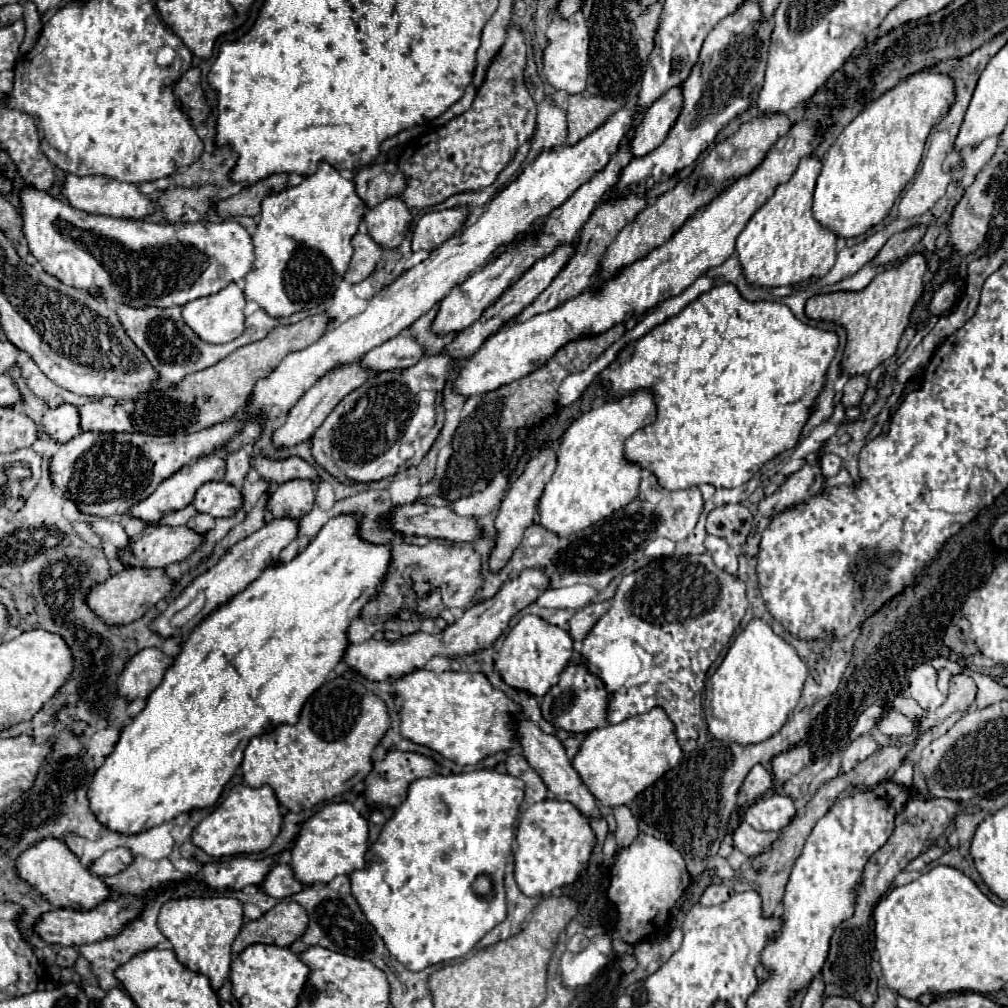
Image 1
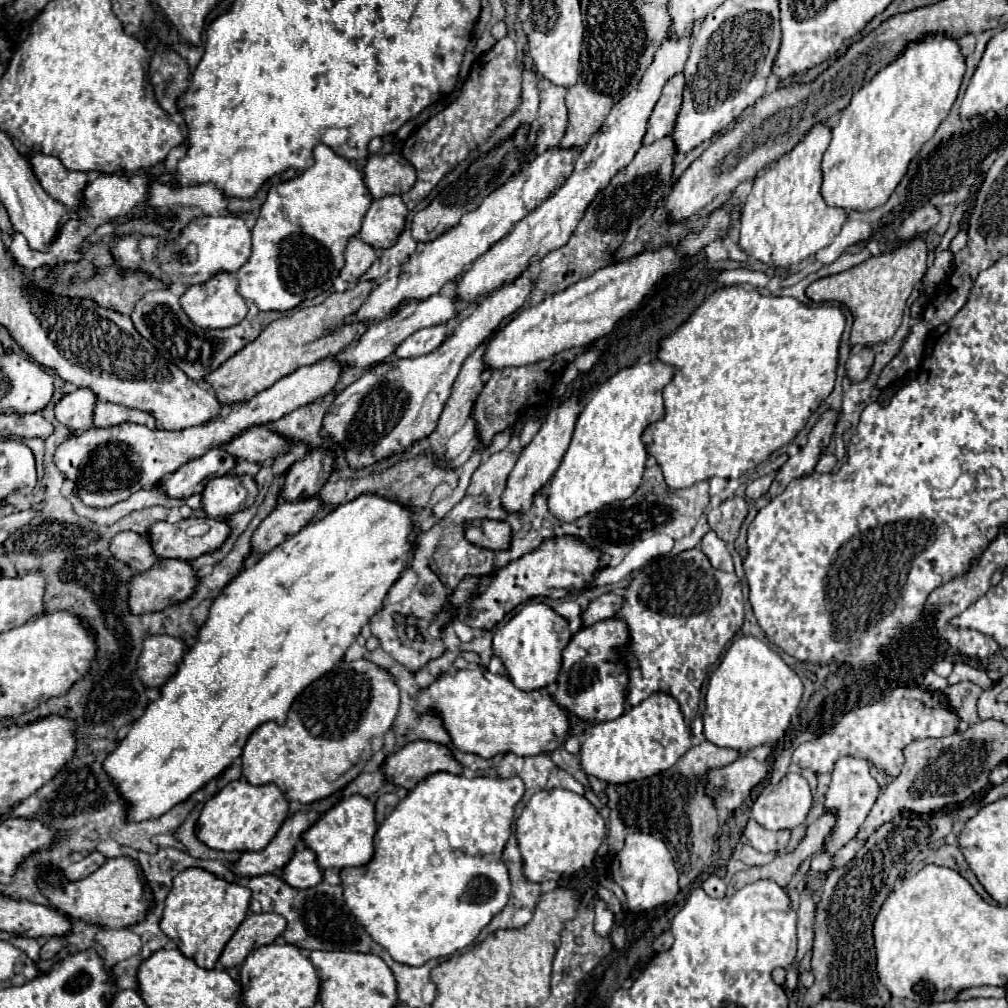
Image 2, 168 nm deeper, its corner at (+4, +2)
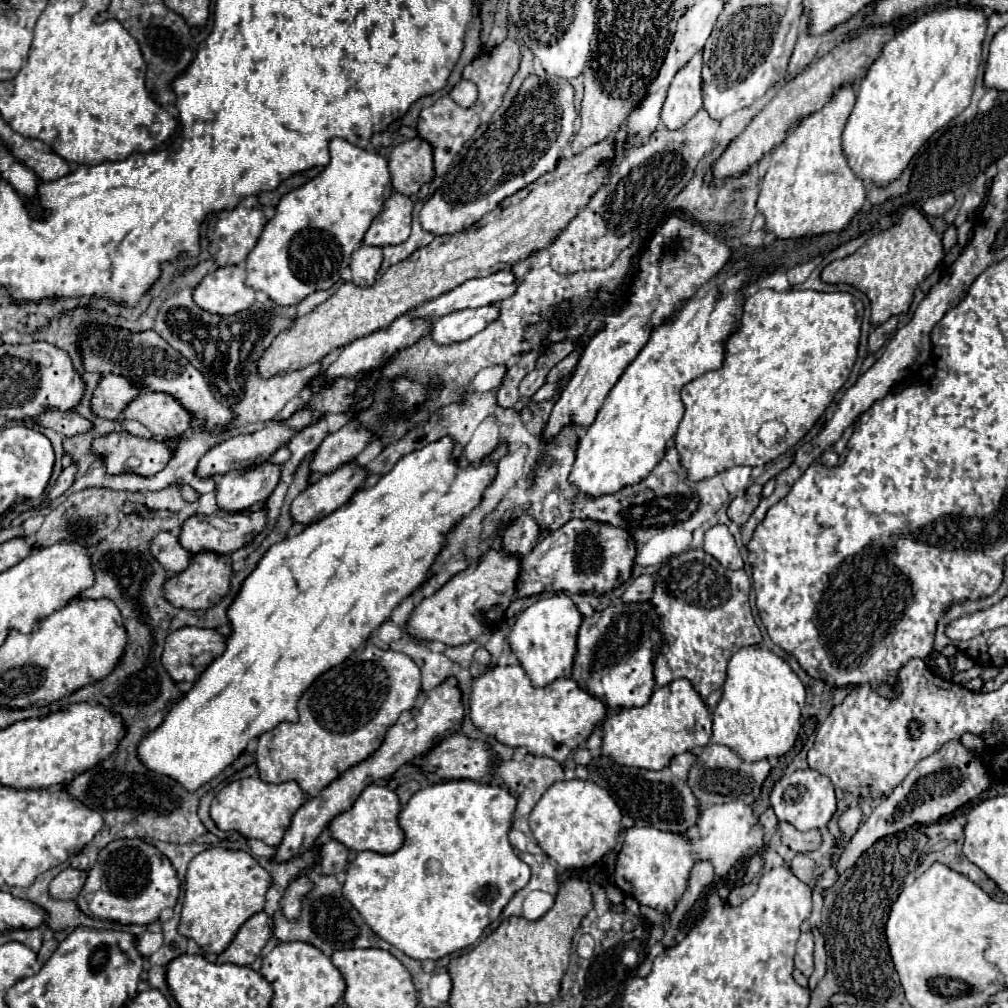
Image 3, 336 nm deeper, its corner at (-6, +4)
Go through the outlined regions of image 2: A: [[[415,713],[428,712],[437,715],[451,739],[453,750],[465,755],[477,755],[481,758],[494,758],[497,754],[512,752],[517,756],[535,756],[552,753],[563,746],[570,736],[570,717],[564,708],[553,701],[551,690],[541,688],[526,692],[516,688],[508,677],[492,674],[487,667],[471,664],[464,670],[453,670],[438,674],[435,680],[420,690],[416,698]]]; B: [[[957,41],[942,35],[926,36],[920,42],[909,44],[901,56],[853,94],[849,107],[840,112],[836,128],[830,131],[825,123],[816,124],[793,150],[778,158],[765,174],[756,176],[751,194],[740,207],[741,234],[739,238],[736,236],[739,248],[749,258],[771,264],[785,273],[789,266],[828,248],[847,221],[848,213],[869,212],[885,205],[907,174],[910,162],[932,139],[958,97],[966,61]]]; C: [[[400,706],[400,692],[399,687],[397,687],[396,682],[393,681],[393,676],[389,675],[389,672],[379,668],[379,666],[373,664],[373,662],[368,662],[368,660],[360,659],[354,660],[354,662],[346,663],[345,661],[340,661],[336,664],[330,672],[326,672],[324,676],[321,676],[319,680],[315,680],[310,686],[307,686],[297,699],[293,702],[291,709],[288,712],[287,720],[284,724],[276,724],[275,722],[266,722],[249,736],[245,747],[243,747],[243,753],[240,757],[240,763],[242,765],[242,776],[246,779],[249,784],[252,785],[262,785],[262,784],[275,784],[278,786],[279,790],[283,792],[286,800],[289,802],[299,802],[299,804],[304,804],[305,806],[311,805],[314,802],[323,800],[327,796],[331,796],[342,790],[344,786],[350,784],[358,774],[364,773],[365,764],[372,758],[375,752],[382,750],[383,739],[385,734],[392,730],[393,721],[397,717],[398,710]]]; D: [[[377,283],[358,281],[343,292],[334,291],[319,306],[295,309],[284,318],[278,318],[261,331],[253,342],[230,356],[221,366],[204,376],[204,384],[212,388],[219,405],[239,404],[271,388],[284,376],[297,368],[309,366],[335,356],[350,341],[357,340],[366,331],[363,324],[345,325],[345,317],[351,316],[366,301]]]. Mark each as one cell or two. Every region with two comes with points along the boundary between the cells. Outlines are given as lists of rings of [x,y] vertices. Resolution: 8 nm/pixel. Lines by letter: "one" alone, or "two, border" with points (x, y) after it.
A: one
B: two, border (831, 131), (830, 142), (820, 161), (819, 192), (828, 205), (840, 207), (847, 213)
C: one
D: one

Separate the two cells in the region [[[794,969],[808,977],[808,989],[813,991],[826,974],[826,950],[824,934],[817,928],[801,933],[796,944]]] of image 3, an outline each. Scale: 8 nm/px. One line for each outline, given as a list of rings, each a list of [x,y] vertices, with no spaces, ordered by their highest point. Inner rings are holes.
[[[812,928],[811,934],[814,938],[814,972],[811,977],[808,977],[808,989],[813,991],[826,974],[826,950],[822,931]]]
[[[811,931],[801,933],[796,944],[794,969],[799,969],[806,977],[814,972],[814,938]]]

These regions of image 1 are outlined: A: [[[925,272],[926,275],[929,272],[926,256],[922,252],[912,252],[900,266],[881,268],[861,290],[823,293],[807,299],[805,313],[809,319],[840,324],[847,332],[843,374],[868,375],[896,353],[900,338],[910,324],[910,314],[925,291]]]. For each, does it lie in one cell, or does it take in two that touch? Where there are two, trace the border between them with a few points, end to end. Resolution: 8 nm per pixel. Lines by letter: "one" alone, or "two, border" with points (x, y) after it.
A: one

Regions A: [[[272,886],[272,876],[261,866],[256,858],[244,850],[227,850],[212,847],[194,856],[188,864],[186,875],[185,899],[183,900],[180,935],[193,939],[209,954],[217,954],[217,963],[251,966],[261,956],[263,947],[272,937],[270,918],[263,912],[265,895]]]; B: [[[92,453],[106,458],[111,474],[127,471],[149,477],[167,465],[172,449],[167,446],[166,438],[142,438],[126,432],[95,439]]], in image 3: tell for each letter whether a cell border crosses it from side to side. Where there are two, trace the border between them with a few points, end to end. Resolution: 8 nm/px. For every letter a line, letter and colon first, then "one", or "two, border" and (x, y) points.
A: two, border (262, 911), (253, 913), (238, 928), (229, 943), (218, 955)
B: one

